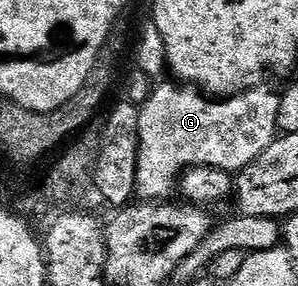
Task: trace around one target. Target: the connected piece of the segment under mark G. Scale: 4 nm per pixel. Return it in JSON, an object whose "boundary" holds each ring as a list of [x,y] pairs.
{"boundary":[[[170,82],[161,84],[138,108],[138,159],[134,194],[143,201],[170,200],[176,194],[177,180],[188,168],[211,167],[228,173],[243,171],[257,157],[261,157],[261,153],[265,153],[265,149],[269,149],[277,137],[275,115],[279,111],[280,96],[274,95],[269,88],[255,85],[230,97],[208,97],[190,85]]]}

